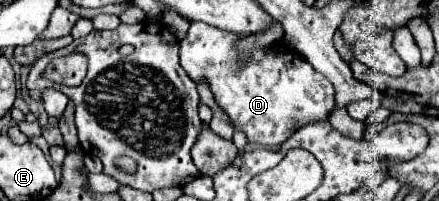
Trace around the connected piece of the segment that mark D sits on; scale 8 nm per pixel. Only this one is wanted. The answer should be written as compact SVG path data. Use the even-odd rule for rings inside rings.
M192 21L186 37L180 41L180 65L190 79L208 85L216 103L246 133L248 143L282 145L296 125L302 127L318 119L328 119L334 107L332 83L286 45L252 49L248 57L242 57L238 43L246 37Z

